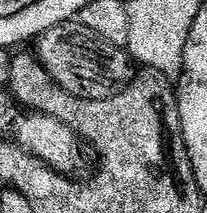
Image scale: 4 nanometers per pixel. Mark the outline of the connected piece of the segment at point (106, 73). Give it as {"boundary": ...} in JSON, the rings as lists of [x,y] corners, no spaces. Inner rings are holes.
{"boundary":[[[75,19],[57,27],[49,27],[49,31],[35,38],[33,52],[39,66],[51,76],[53,83],[69,91],[69,95],[81,99],[109,99],[121,92],[133,76],[133,58],[124,46],[105,43],[105,39],[93,35],[89,27],[79,24]]]}

